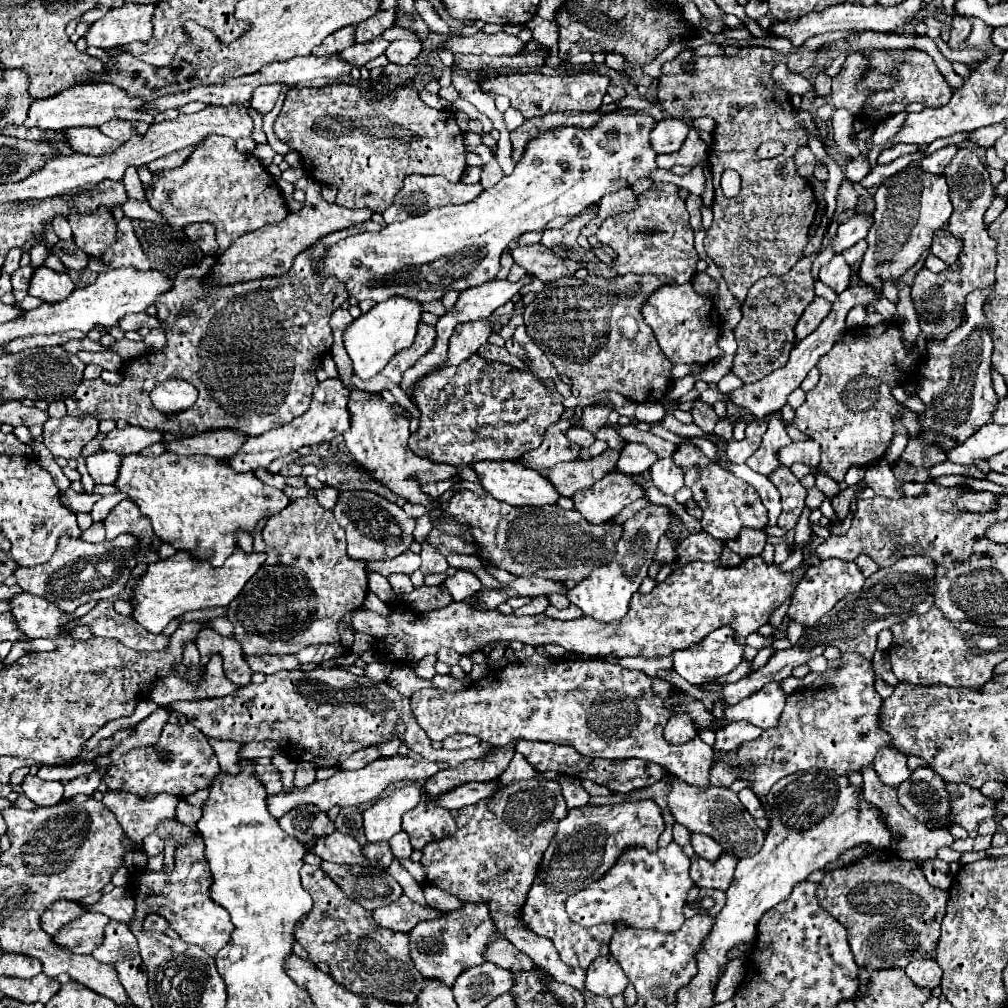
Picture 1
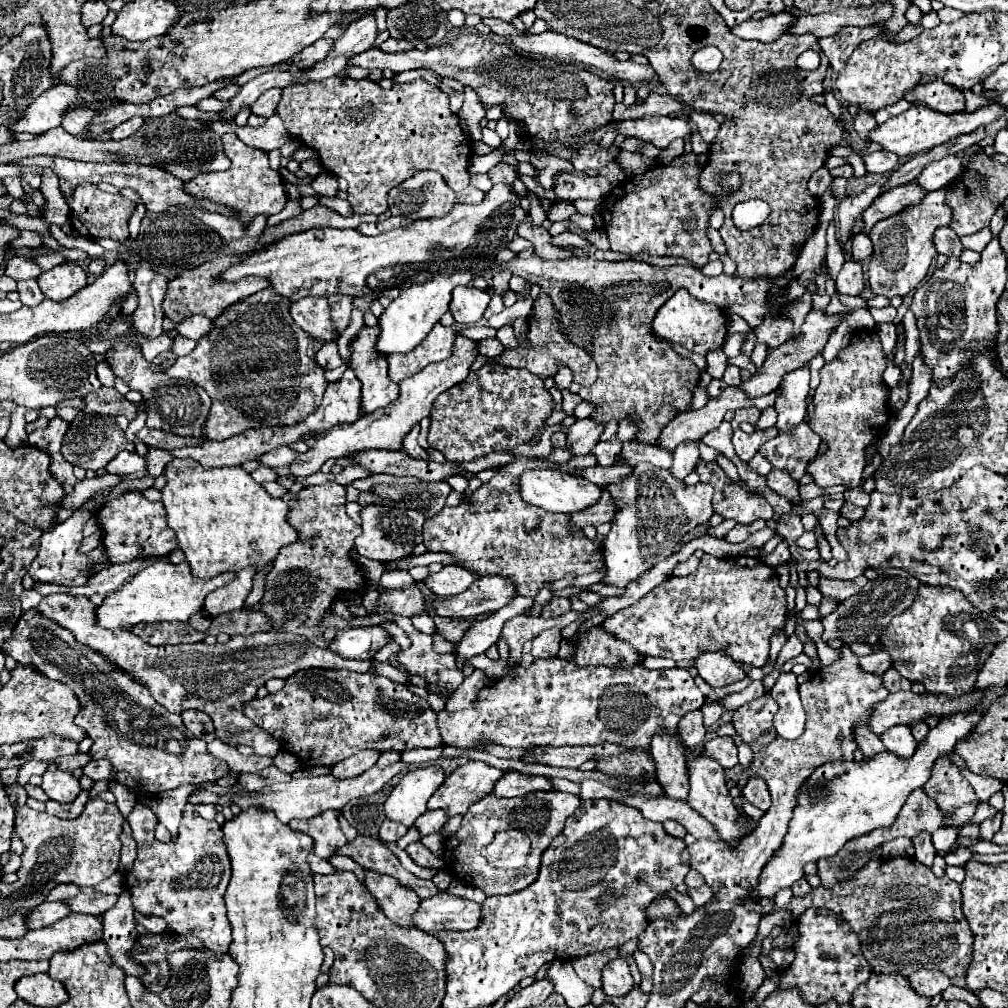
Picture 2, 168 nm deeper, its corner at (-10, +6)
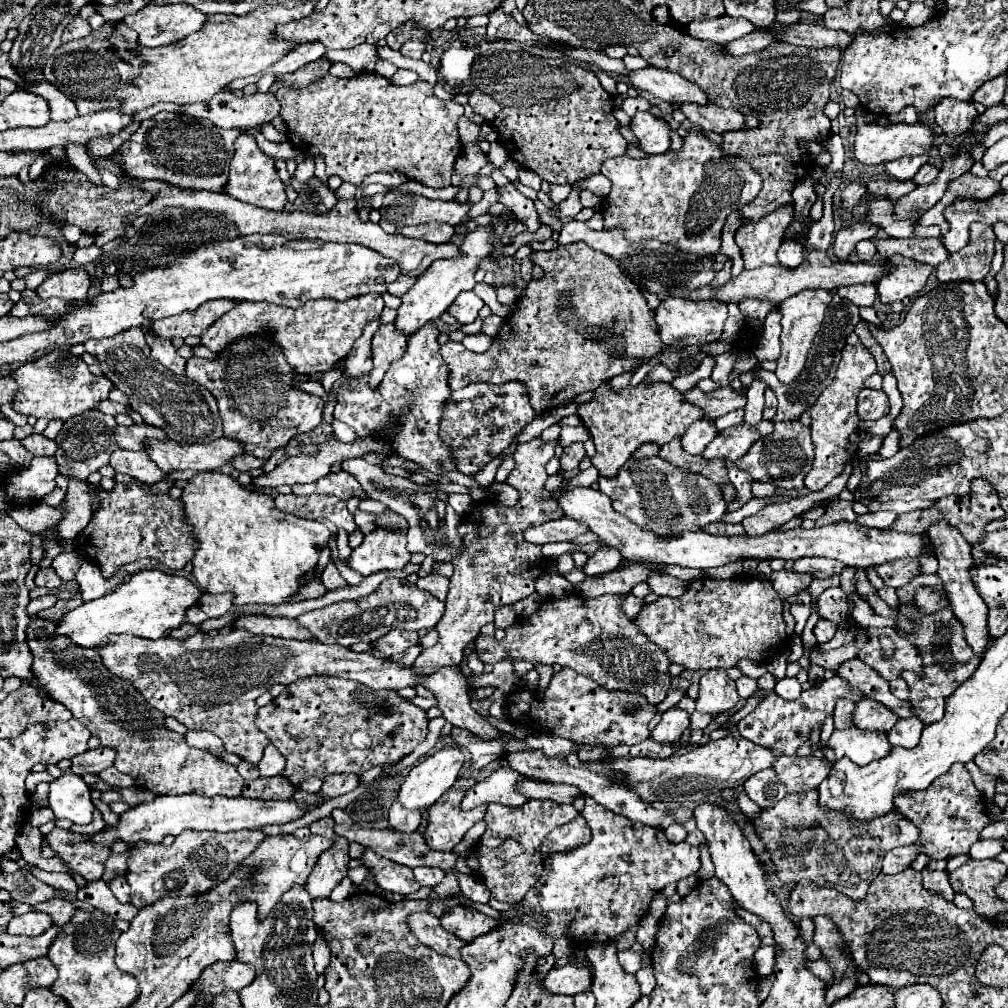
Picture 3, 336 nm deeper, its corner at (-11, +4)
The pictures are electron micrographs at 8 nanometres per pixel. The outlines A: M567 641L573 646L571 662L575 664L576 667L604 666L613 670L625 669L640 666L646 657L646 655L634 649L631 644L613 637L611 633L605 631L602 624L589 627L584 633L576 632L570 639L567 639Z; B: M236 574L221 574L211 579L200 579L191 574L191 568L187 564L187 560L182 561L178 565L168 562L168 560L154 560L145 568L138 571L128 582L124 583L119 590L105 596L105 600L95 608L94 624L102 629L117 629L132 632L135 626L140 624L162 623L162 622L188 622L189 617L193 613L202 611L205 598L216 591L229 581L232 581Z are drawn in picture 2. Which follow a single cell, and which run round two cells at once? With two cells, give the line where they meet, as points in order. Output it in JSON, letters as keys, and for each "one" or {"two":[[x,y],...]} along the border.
{"A":"one","B":"one"}

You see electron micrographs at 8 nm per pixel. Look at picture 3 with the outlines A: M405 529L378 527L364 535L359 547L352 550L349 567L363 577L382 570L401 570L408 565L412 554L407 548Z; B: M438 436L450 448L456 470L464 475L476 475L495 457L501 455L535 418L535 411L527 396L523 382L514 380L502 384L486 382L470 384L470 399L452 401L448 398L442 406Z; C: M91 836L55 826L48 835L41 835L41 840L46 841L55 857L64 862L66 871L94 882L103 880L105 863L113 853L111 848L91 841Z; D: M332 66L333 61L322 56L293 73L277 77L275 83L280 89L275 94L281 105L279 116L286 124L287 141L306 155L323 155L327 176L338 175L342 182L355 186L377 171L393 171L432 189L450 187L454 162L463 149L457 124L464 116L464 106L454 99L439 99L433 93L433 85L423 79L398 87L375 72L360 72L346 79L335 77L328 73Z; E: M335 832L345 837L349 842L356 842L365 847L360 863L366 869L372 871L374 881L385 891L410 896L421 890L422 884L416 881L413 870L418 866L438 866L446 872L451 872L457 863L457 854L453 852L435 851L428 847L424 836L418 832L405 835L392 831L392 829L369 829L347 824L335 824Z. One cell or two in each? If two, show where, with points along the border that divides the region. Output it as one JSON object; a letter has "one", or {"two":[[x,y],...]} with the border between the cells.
{"A":"one","B":"one","C":"one","D":{"two":[[329,74],[301,88],[280,88]]},"E":{"two":[[365,848],[369,847],[379,855],[405,864],[412,870]]}}

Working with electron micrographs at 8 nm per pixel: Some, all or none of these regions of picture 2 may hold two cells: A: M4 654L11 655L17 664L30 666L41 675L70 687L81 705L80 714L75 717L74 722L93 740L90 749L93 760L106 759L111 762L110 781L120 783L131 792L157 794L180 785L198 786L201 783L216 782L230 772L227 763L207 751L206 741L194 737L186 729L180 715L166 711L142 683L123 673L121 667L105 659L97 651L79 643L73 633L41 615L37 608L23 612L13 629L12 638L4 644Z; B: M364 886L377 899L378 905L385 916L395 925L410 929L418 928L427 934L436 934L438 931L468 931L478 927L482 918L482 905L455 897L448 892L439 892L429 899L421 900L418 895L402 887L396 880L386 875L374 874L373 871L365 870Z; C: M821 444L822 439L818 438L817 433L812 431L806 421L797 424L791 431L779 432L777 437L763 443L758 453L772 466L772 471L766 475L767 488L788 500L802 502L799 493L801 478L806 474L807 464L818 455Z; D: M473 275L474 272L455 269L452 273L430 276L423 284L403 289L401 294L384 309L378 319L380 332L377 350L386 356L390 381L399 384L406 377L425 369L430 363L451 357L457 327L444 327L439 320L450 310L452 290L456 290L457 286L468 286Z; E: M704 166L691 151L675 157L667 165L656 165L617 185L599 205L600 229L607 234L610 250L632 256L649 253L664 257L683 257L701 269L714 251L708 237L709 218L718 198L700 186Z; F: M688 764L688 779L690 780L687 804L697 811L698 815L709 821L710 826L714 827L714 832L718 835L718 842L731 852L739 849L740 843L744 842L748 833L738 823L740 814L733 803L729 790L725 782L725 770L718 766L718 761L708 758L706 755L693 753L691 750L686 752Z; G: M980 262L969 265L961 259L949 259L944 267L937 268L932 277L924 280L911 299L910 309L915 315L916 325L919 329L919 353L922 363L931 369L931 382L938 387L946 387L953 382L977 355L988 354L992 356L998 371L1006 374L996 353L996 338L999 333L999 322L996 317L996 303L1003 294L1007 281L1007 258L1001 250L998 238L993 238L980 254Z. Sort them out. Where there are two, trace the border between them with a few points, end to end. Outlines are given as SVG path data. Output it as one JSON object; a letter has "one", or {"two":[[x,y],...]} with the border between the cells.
{"A":"one","B":{"two":[[422,900],[418,904],[417,910],[411,916],[417,927]]},"C":{"two":[[772,469],[776,468],[785,471],[795,481],[800,482]]},"D":{"two":[[438,322],[411,350],[406,353],[391,353],[386,356]]},"E":"one","F":"one","G":"one"}

